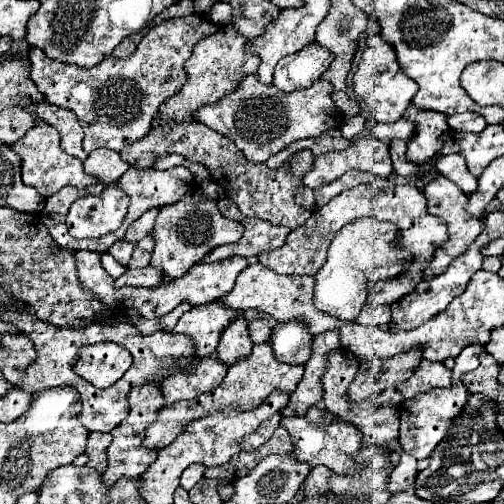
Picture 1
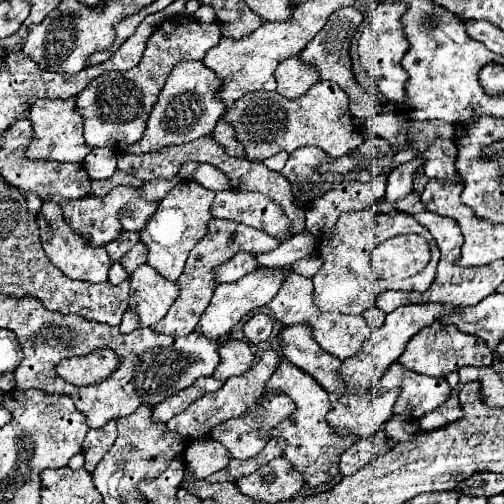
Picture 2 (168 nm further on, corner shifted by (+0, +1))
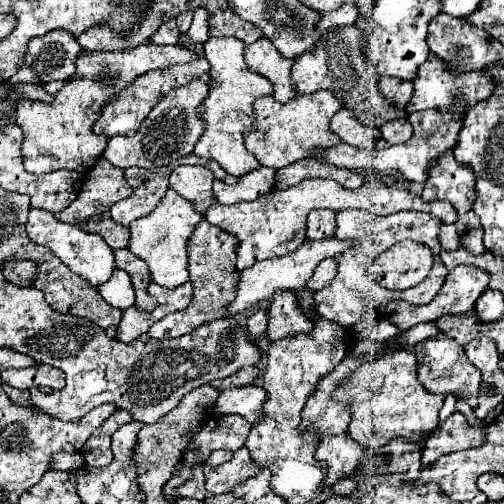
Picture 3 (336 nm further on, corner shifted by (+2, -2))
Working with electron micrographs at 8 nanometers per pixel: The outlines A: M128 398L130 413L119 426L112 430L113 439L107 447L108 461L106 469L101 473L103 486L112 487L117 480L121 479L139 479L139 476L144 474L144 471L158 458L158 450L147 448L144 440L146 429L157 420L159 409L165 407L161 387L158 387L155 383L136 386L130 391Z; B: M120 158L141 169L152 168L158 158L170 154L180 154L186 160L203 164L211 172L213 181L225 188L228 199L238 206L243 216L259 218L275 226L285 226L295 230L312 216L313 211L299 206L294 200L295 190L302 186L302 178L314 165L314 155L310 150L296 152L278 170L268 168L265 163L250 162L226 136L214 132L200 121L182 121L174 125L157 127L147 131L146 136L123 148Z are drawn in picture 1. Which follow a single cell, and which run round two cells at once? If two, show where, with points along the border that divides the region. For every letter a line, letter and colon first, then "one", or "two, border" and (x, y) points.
A: one
B: one

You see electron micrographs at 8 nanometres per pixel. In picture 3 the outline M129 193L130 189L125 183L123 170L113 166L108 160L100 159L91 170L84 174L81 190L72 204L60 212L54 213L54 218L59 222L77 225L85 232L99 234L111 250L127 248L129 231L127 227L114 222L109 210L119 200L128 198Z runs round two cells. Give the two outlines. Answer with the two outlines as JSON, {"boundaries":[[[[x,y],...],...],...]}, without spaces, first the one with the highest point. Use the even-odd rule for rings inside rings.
{"boundaries":[[[[100,159],[91,170],[87,171],[81,183],[81,190],[76,195],[75,200],[60,212],[54,213],[54,218],[59,222],[77,225],[80,222],[96,217],[106,211],[109,211],[116,202],[121,199],[128,198],[130,193],[129,186],[126,185],[123,176],[123,170],[113,166],[108,160]]],[[[109,211],[88,218],[77,224],[77,226],[85,232],[99,234],[111,250],[128,247],[129,231],[127,227],[116,224]]]]}

